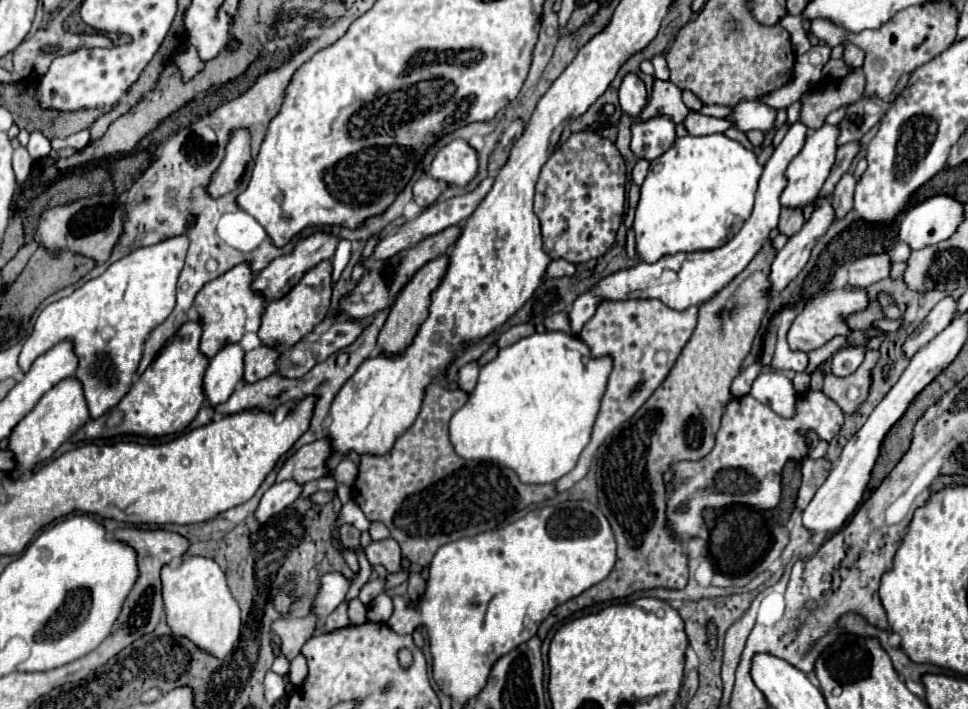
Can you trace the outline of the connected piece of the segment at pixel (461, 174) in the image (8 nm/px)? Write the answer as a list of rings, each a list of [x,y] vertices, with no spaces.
[[[454,139],[452,143],[444,145],[436,153],[428,169],[430,177],[458,187],[464,187],[476,173],[478,173],[476,151],[464,139]]]

